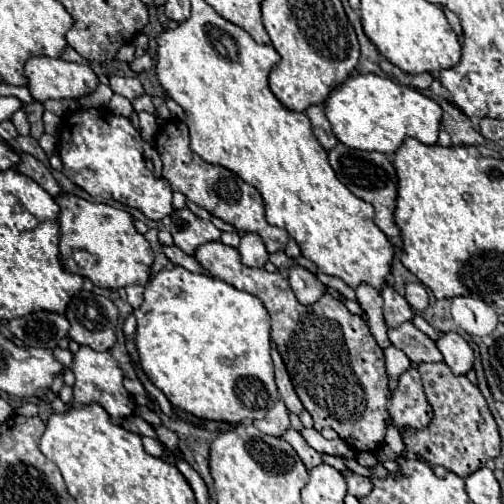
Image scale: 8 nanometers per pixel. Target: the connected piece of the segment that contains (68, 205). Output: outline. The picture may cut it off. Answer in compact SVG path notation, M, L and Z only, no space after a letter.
M73 193L55 197L59 205L59 261L65 271L73 271L91 279L97 287L119 289L127 285L145 285L153 263L153 249L149 241L135 229L133 217L117 207L93 203Z

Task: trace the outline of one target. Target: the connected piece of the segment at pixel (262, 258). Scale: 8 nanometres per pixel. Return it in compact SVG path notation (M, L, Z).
M245 233L241 237L241 243L239 243L239 253L241 253L241 261L243 265L249 265L249 267L263 267L267 263L267 249L265 249L265 243L263 239L257 235L257 233Z

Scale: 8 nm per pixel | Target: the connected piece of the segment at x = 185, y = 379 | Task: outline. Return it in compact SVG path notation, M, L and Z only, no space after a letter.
M183 267L161 269L145 285L145 301L135 311L135 347L139 363L151 383L165 393L171 405L211 421L241 423L243 419L261 419L279 401L273 379L271 341L269 341L269 313L261 299L239 291L219 279L203 273L191 273Z

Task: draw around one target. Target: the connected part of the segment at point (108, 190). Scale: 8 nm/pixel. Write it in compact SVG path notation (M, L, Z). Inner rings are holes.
M81 109L67 115L59 155L63 159L63 173L91 197L129 203L129 207L143 211L153 221L173 211L171 185L165 179L155 179L145 167L143 139L127 117L113 115L105 109Z

